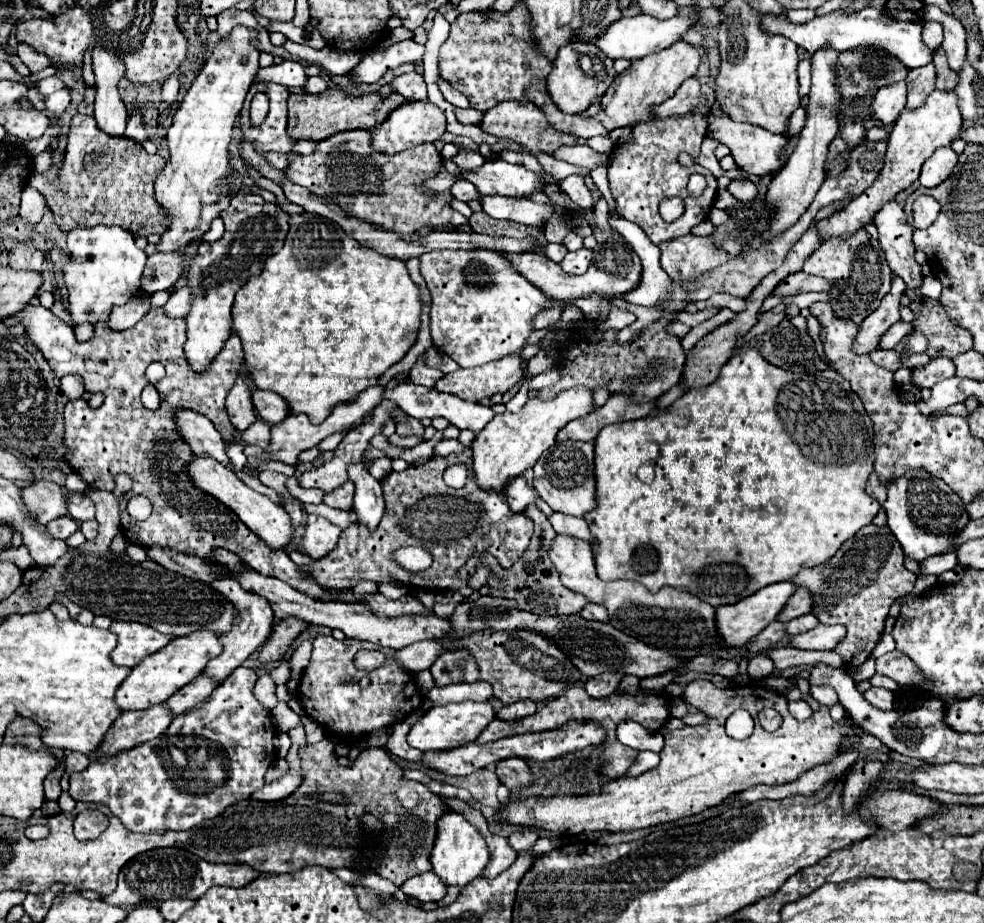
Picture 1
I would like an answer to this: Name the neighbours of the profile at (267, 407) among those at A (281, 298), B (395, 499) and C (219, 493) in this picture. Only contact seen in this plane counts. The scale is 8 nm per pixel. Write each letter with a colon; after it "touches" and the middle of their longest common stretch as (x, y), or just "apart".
A: touches (275, 393)
B: apart
C: apart

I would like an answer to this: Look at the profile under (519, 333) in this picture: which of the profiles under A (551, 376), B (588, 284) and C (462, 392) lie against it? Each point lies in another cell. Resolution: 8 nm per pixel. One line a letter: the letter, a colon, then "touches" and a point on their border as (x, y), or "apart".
A: apart
B: touches (525, 278)
C: touches (490, 361)

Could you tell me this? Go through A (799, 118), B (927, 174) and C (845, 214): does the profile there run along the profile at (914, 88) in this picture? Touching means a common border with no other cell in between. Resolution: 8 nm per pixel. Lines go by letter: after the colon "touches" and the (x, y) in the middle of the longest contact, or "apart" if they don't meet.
A: apart
B: apart
C: touches (922, 105)

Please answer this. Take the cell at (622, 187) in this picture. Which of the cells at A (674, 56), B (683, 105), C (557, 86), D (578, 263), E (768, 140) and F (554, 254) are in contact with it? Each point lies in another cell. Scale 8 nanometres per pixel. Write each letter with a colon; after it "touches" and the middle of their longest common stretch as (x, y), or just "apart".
A: touches (643, 122)
B: touches (675, 115)
C: apart
D: apart
E: touches (707, 125)
F: apart

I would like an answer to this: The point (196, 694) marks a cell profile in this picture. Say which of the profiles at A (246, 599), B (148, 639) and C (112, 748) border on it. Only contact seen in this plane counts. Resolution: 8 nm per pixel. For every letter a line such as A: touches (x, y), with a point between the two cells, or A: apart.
A: touches (210, 678)
B: apart
C: touches (168, 709)

